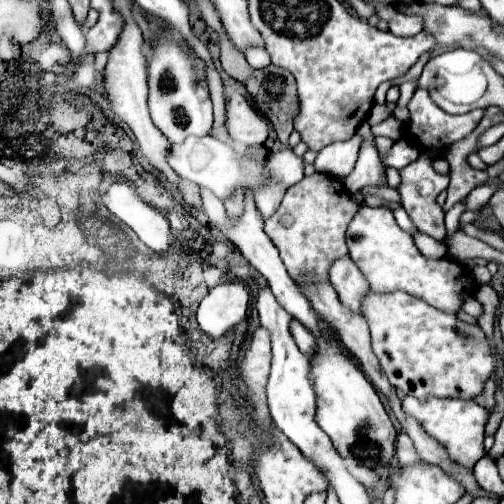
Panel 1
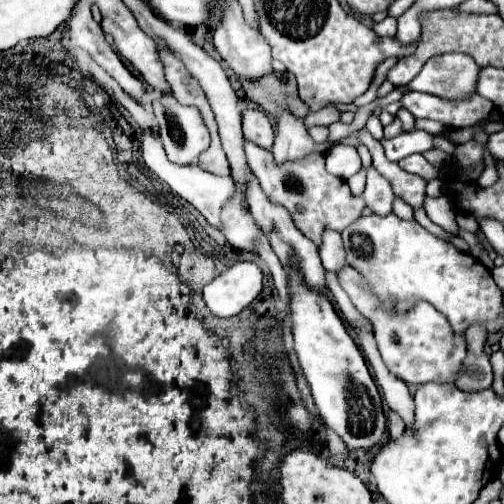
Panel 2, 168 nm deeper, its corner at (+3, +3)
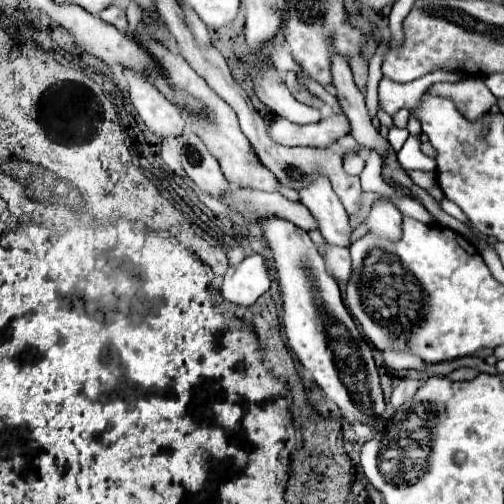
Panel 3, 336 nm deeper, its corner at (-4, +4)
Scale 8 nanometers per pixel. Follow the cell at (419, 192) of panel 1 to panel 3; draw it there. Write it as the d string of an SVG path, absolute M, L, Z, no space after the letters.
M335 56L331 72L333 72L333 86L337 88L337 100L351 124L353 138L359 144L375 150L381 156L383 166L387 166L385 160L387 160L387 152L389 152L389 142L375 128L375 124L367 112L367 106L365 106L365 96L355 86L351 68L345 64L345 58Z

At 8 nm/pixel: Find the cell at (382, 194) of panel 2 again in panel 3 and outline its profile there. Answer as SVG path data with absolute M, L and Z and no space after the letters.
M379 200L373 204L367 218L369 232L383 236L387 240L399 240L401 236L401 212L389 200Z

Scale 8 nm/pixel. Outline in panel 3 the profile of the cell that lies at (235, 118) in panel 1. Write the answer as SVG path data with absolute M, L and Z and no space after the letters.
M343 114L323 118L315 124L297 126L289 120L275 120L267 128L273 142L281 146L313 146L313 148L327 148L337 138L345 136L349 132L347 118Z

